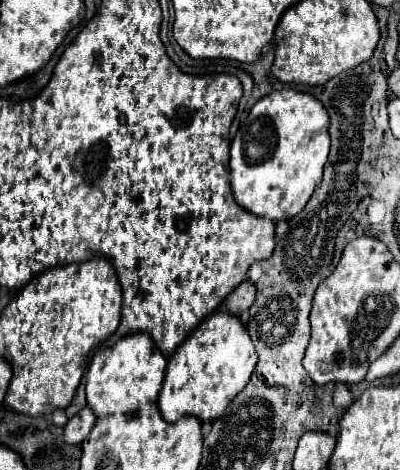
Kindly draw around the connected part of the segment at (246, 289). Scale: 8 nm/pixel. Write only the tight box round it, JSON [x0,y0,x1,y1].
[223,281,257,315]

